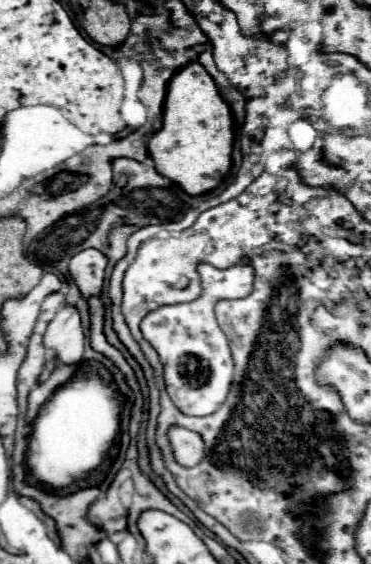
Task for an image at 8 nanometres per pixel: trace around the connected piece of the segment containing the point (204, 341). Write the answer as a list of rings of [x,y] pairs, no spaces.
[[[241,262],[227,270],[199,264],[197,270],[203,282],[203,294],[197,300],[189,304],[161,306],[159,310],[149,312],[141,322],[143,336],[161,356],[167,392],[175,406],[187,416],[213,414],[227,398],[233,380],[233,358],[229,350],[229,340],[215,320],[213,306],[223,298],[239,298],[251,294],[255,278],[253,268],[247,262]]]

